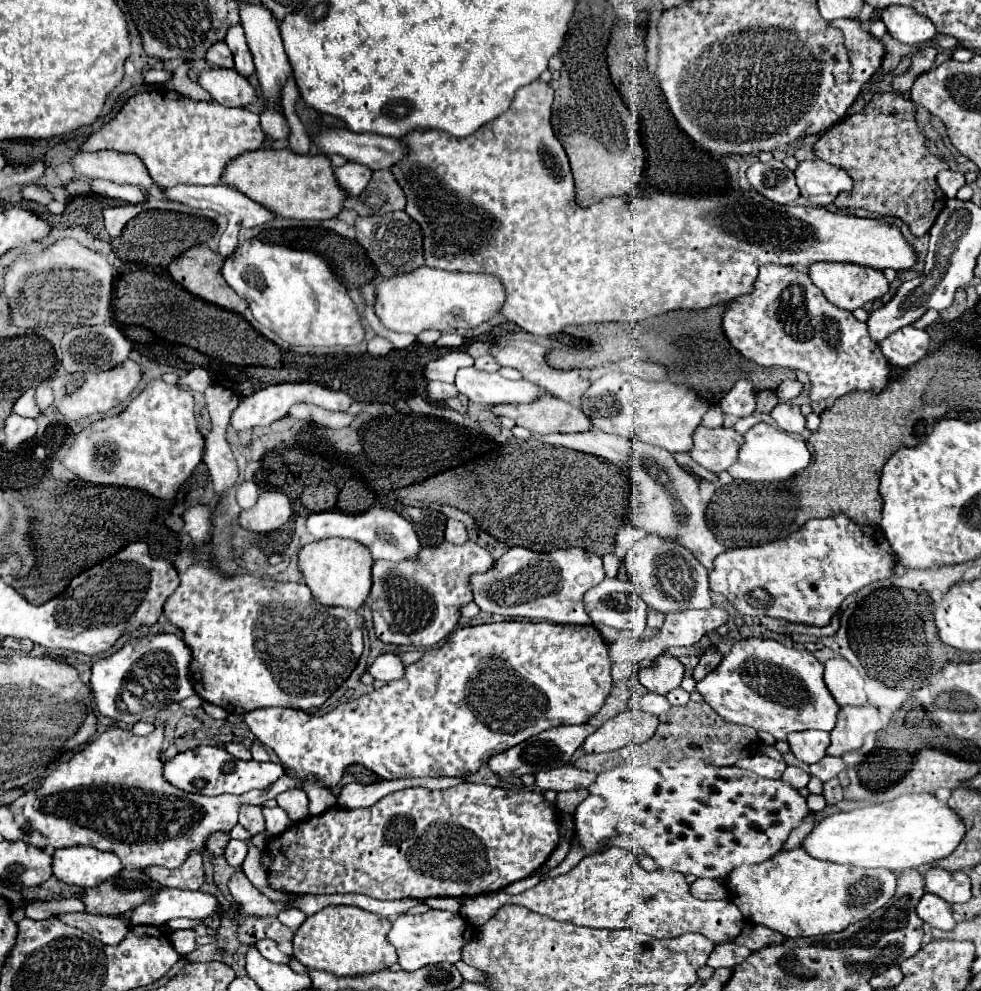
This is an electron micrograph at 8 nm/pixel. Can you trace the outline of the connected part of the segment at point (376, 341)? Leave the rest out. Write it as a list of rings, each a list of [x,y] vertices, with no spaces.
[[[374,336],[374,338],[368,342],[368,352],[370,352],[372,356],[384,356],[384,354],[388,354],[392,348],[394,348],[392,342],[388,342],[386,338],[380,338],[380,336]]]

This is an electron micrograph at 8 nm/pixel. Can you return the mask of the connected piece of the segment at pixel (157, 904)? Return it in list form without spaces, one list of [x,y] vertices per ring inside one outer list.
[[[164,888],[152,900],[132,908],[130,924],[144,924],[144,926],[164,926],[168,920],[174,918],[208,918],[214,914],[222,914],[218,910],[218,900],[204,892],[188,892],[188,890],[174,890]]]

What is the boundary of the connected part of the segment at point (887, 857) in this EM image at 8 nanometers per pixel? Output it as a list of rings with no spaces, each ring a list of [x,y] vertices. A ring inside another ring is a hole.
[[[918,792],[898,796],[884,804],[832,814],[806,836],[802,848],[814,858],[838,864],[906,870],[944,860],[954,852],[964,836],[964,820],[960,820],[946,802],[938,800],[934,794]]]

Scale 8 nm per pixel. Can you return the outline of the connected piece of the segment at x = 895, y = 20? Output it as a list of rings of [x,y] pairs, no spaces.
[[[892,4],[882,10],[882,20],[888,28],[888,32],[904,42],[904,44],[920,44],[920,42],[930,42],[936,40],[938,30],[936,26],[926,18],[920,16],[916,10],[900,4]]]

